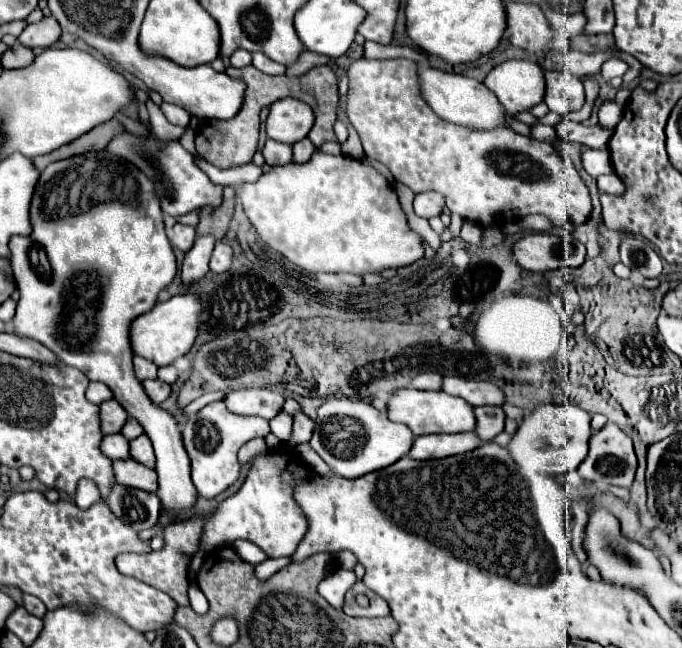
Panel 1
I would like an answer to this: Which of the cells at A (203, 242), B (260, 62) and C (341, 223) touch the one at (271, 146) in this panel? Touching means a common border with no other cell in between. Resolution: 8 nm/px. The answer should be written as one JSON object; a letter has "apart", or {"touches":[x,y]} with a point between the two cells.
{"A":"apart","B":"apart","C":{"touches":[283,164]}}

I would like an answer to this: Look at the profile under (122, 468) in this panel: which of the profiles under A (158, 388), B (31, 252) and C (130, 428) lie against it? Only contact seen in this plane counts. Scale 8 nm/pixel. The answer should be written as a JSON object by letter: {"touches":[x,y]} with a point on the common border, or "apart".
{"A":"apart","B":{"touches":[157,479]},"C":"apart"}

